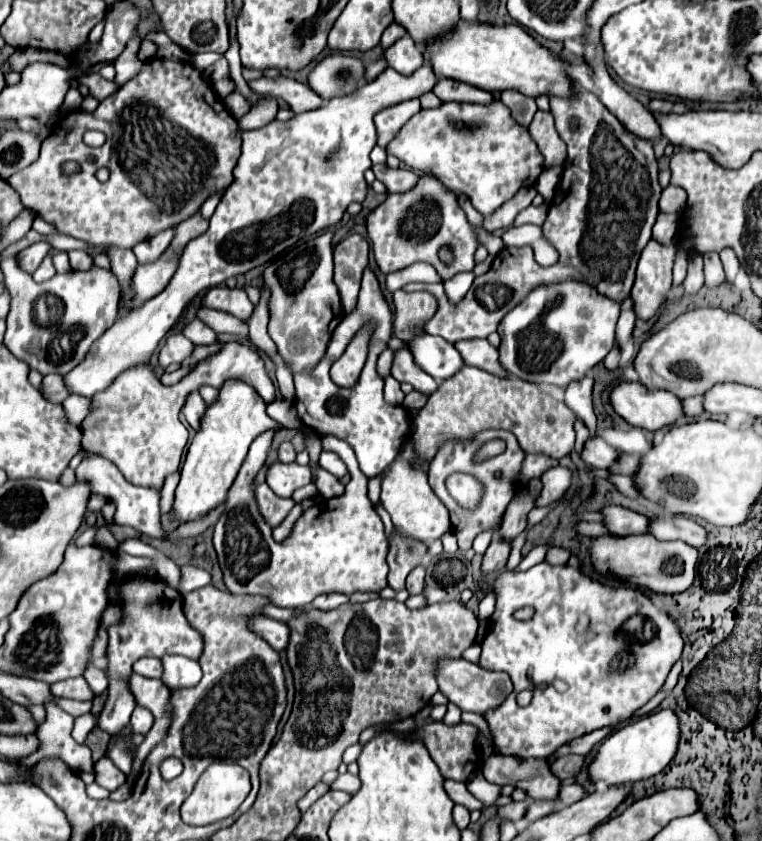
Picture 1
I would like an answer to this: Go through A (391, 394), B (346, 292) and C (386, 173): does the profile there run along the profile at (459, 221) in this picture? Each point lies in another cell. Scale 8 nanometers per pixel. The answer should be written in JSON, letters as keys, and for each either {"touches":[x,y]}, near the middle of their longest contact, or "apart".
{"A":"apart","B":{"touches":[368,242]},"C":{"touches":[406,190]}}

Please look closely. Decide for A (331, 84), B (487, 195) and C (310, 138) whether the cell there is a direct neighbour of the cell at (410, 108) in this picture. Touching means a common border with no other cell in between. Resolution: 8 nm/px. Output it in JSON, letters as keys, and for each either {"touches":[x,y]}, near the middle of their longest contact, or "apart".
{"A":"apart","B":{"touches":[401,127]},"C":{"touches":[384,108]}}

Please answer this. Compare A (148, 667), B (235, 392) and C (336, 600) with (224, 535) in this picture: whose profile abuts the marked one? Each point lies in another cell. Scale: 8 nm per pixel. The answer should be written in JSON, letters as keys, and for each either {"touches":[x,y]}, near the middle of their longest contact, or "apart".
{"A":"apart","B":{"touches":[242,462]},"C":{"touches":[329,592]}}

